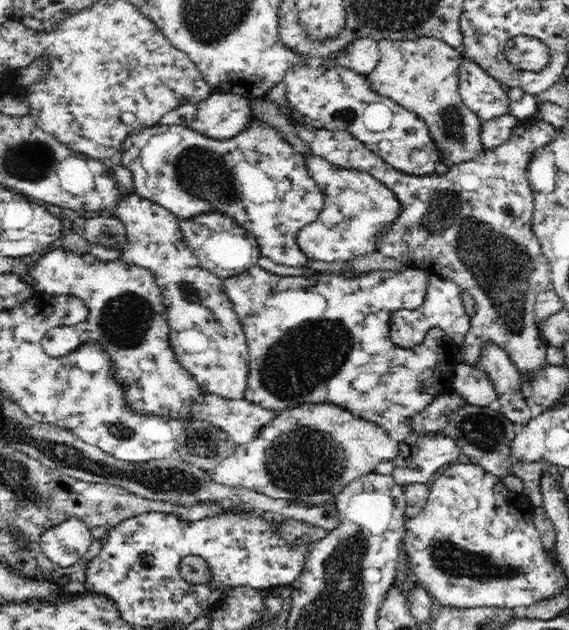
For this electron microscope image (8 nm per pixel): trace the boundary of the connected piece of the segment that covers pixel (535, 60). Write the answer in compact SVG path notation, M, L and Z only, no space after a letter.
M516 36L505 45L506 59L520 71L538 72L548 67L550 54L547 45L532 36Z

